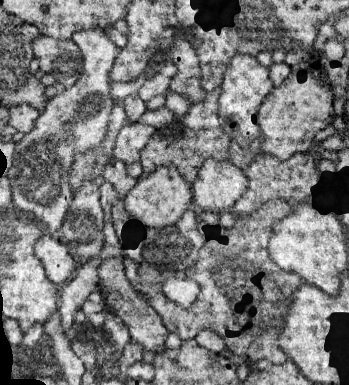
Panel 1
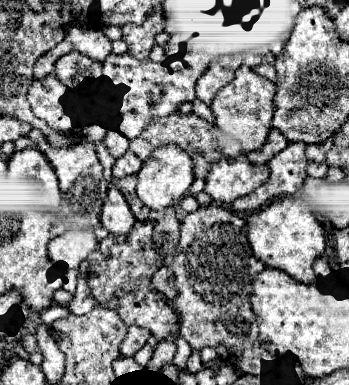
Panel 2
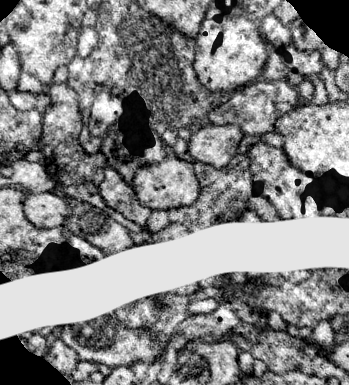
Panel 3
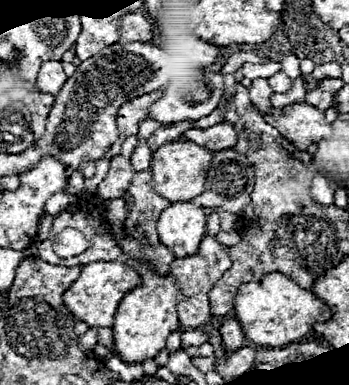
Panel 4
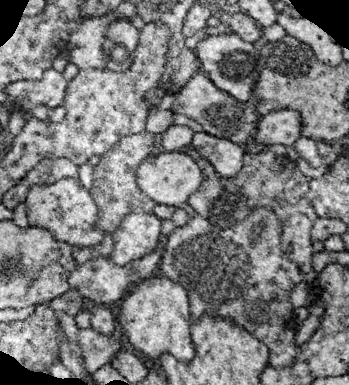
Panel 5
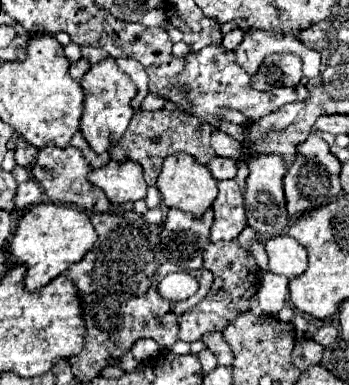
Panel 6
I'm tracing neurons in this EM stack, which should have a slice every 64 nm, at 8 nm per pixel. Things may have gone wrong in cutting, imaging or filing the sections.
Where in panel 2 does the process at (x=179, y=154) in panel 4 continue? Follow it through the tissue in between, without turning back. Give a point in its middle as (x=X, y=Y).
(x=164, y=179)

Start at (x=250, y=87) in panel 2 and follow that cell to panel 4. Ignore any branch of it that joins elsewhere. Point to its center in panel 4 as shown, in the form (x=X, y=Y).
(x=94, y=298)

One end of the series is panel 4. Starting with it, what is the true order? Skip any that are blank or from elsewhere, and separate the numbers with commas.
4, 1, 3, 6, 5, 2

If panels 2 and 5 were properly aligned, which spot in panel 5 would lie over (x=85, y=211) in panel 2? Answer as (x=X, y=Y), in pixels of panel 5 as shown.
(x=234, y=124)

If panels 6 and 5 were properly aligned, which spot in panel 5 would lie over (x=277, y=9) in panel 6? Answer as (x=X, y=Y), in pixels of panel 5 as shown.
(x=64, y=14)

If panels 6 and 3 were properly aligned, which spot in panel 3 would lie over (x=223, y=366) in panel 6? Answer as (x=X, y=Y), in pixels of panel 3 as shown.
(x=16, y=93)

